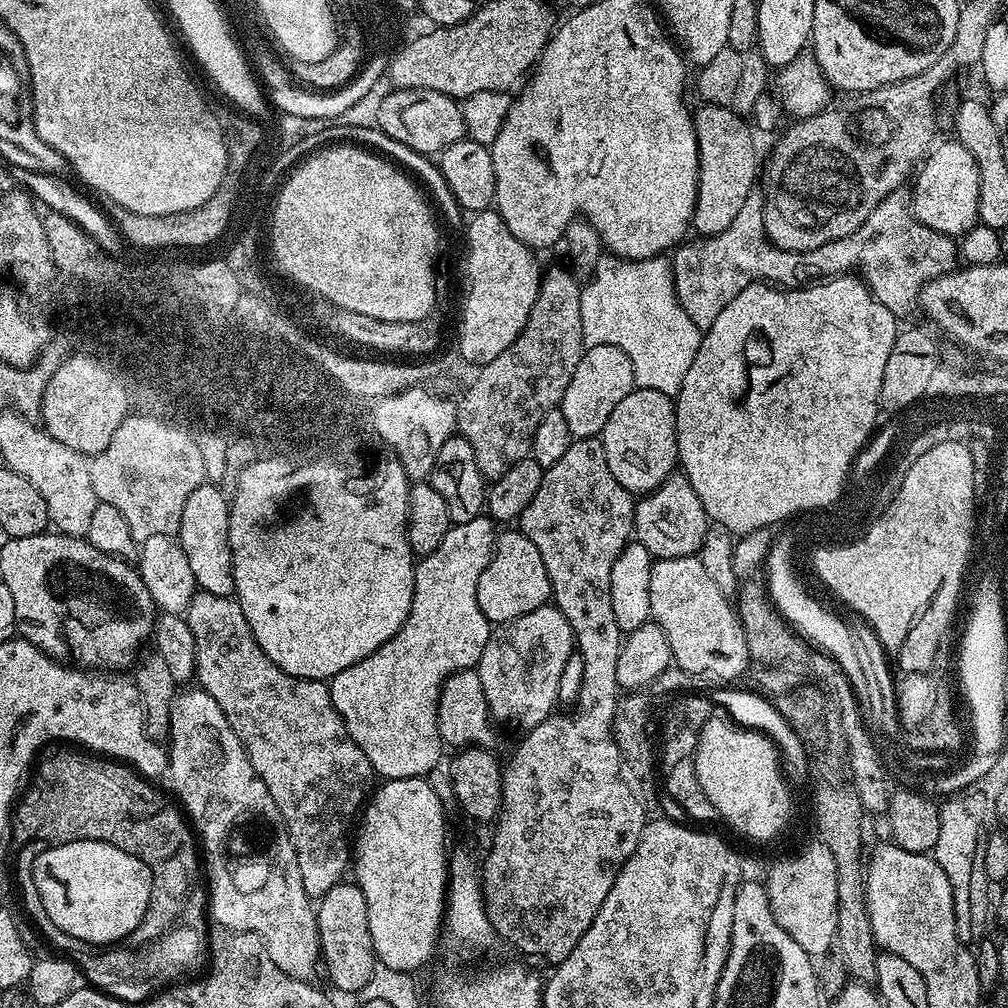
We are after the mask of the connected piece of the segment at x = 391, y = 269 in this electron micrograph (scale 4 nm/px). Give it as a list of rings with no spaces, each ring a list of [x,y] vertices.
[[[360,146],[355,147],[324,149],[321,147],[312,156],[300,160],[289,172],[283,182],[285,185],[284,195],[281,196],[279,212],[276,214],[276,256],[279,257],[280,264],[287,269],[287,272],[292,273],[292,276],[303,281],[304,284],[320,289],[325,296],[332,297],[332,300],[336,300],[336,305],[342,310],[386,322],[414,322],[416,320],[412,316],[412,284],[428,284],[430,286],[432,283],[432,256],[436,244],[436,236],[433,231],[436,220],[432,216],[433,209],[424,201],[423,194],[412,185],[411,175],[405,174],[395,163],[389,162],[383,155],[372,150],[365,150]]]

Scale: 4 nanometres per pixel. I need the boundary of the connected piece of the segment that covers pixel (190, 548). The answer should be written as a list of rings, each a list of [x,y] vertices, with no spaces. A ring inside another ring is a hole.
[[[205,482],[190,494],[190,498],[186,498],[186,506],[182,506],[178,541],[182,550],[186,552],[187,561],[190,562],[190,571],[194,574],[197,589],[219,596],[232,596],[236,590],[236,583],[228,533],[230,500],[226,492],[224,496],[222,489],[224,488],[219,483]]]

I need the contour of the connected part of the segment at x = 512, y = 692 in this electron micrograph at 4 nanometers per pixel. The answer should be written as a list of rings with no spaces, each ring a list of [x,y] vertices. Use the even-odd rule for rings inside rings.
[[[551,603],[542,605],[538,610],[530,610],[530,614],[522,614],[504,624],[495,625],[486,642],[486,650],[482,650],[482,658],[475,667],[493,721],[520,720],[521,729],[527,730],[553,715],[555,708],[552,707],[558,704],[558,682],[562,682],[562,666],[566,666],[573,654],[574,637],[570,622],[564,609]]]

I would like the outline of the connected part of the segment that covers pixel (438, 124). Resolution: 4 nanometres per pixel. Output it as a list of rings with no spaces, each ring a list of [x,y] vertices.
[[[393,88],[392,92],[383,99],[375,127],[386,133],[394,142],[408,146],[421,157],[435,157],[443,148],[465,139],[466,136],[461,105],[453,97],[429,88]]]

